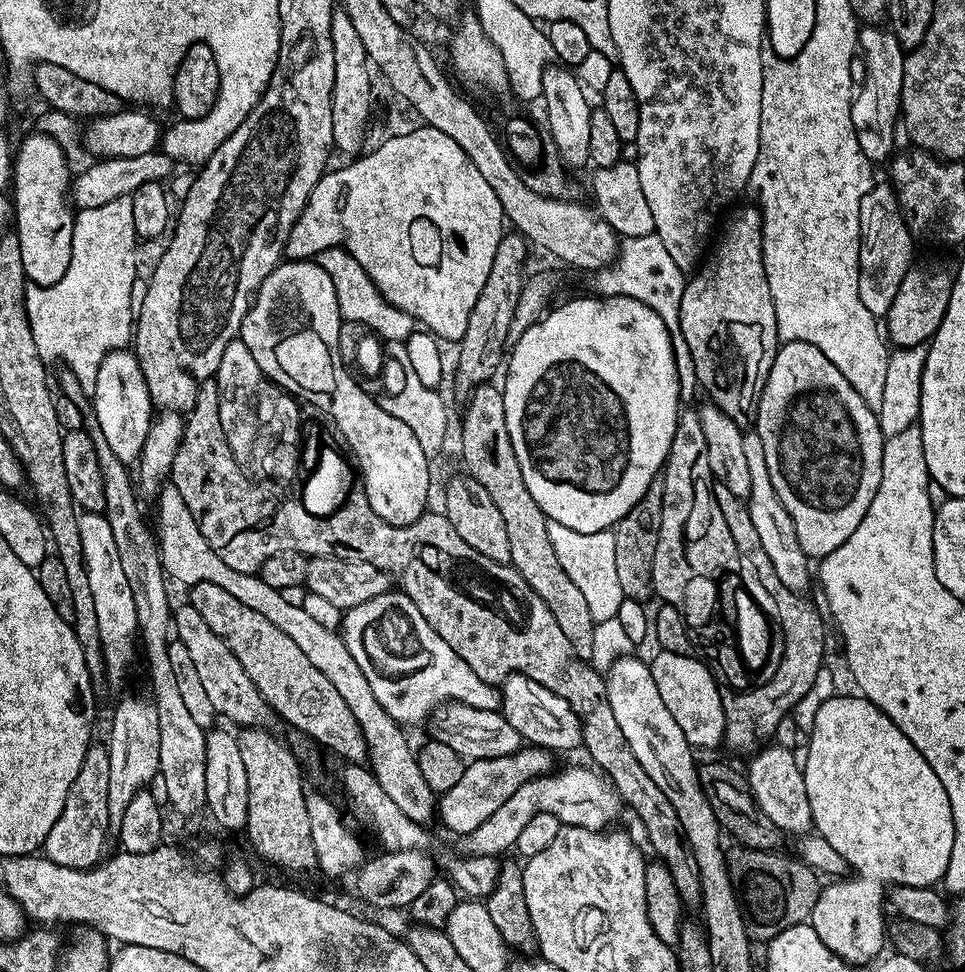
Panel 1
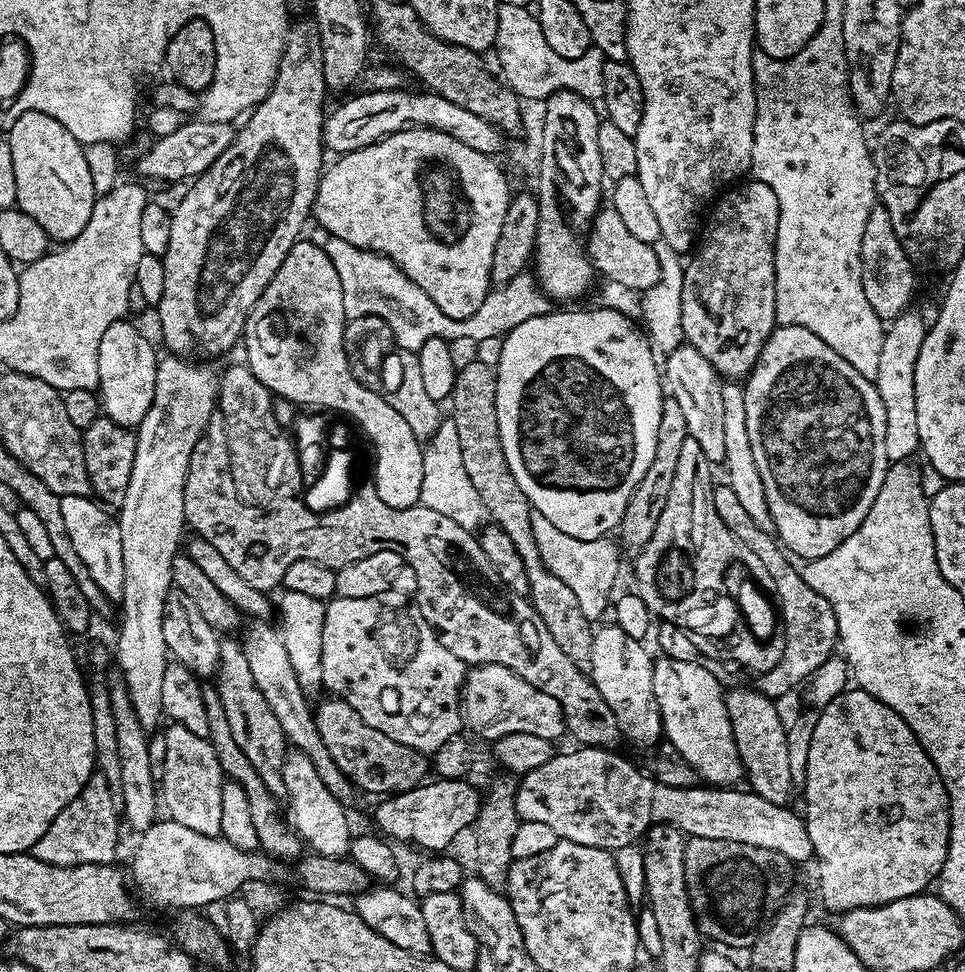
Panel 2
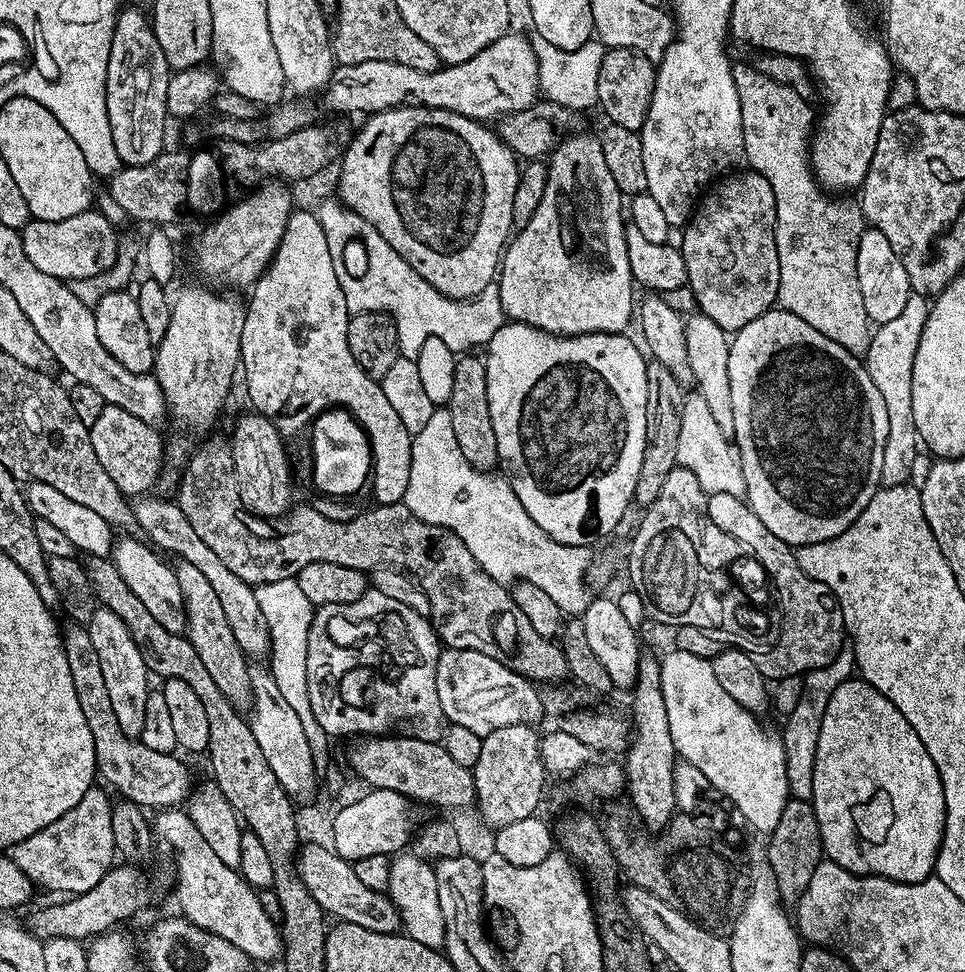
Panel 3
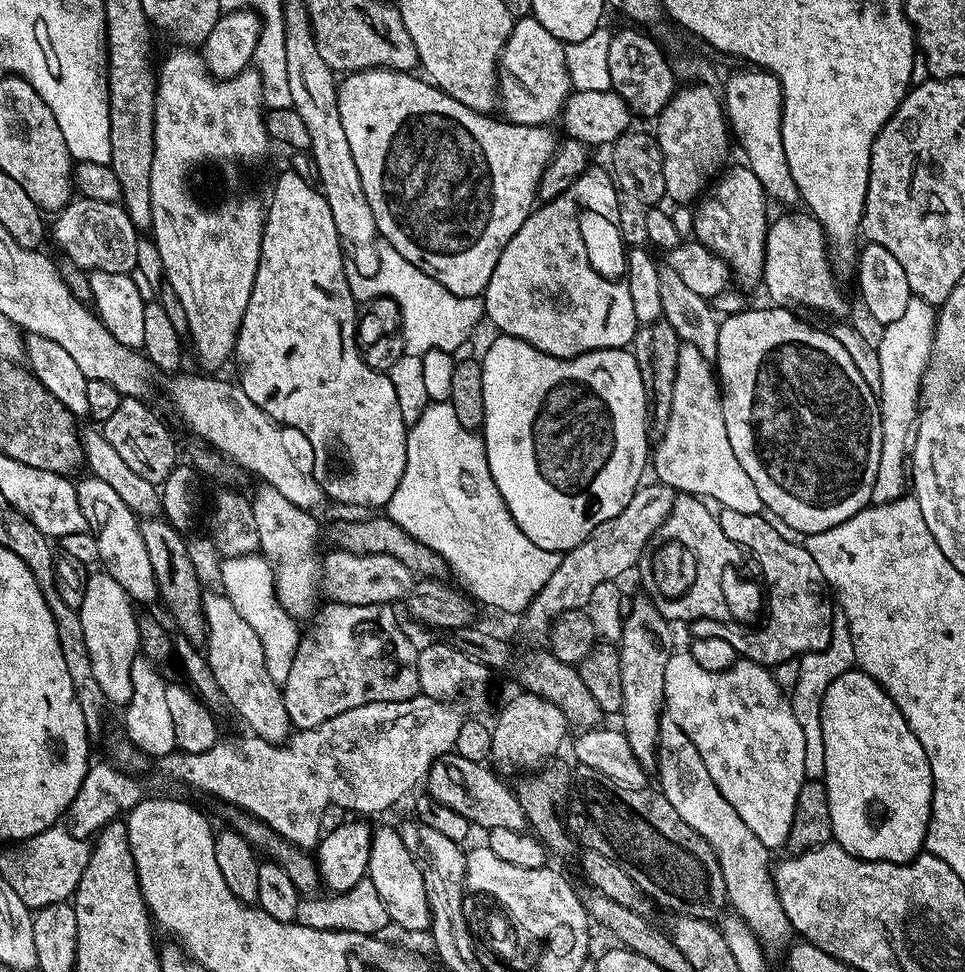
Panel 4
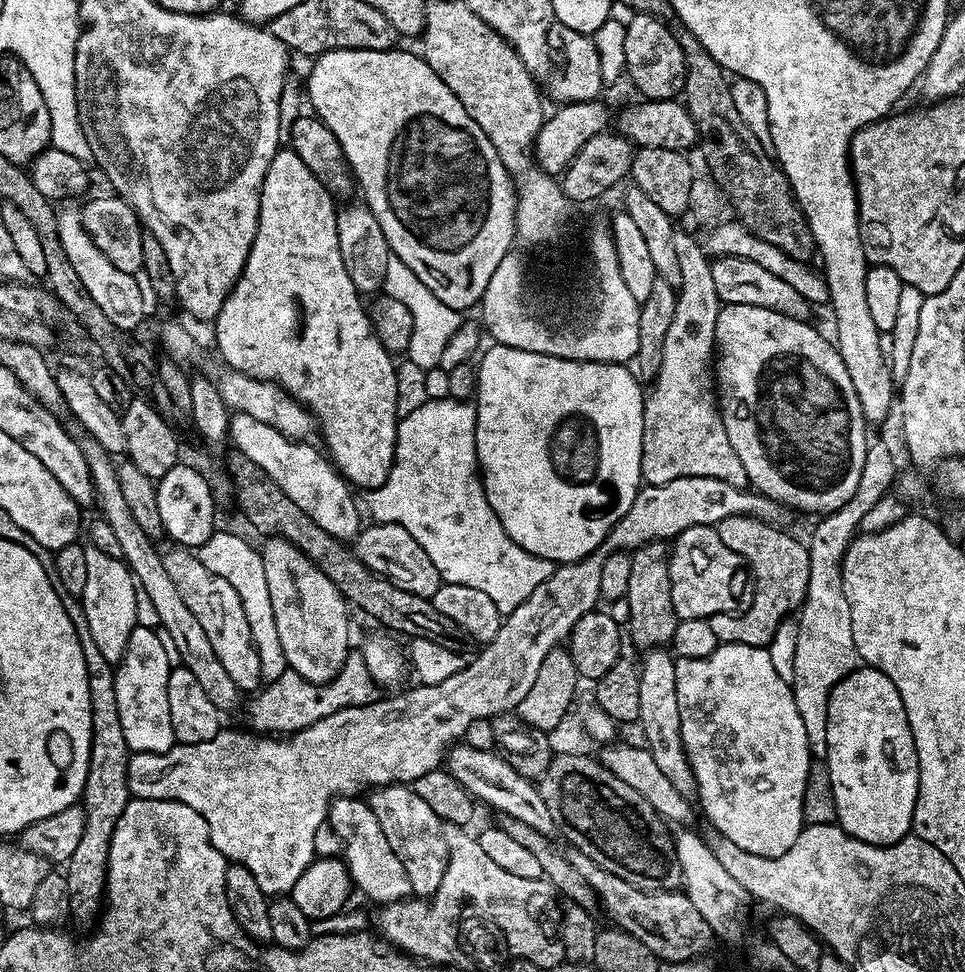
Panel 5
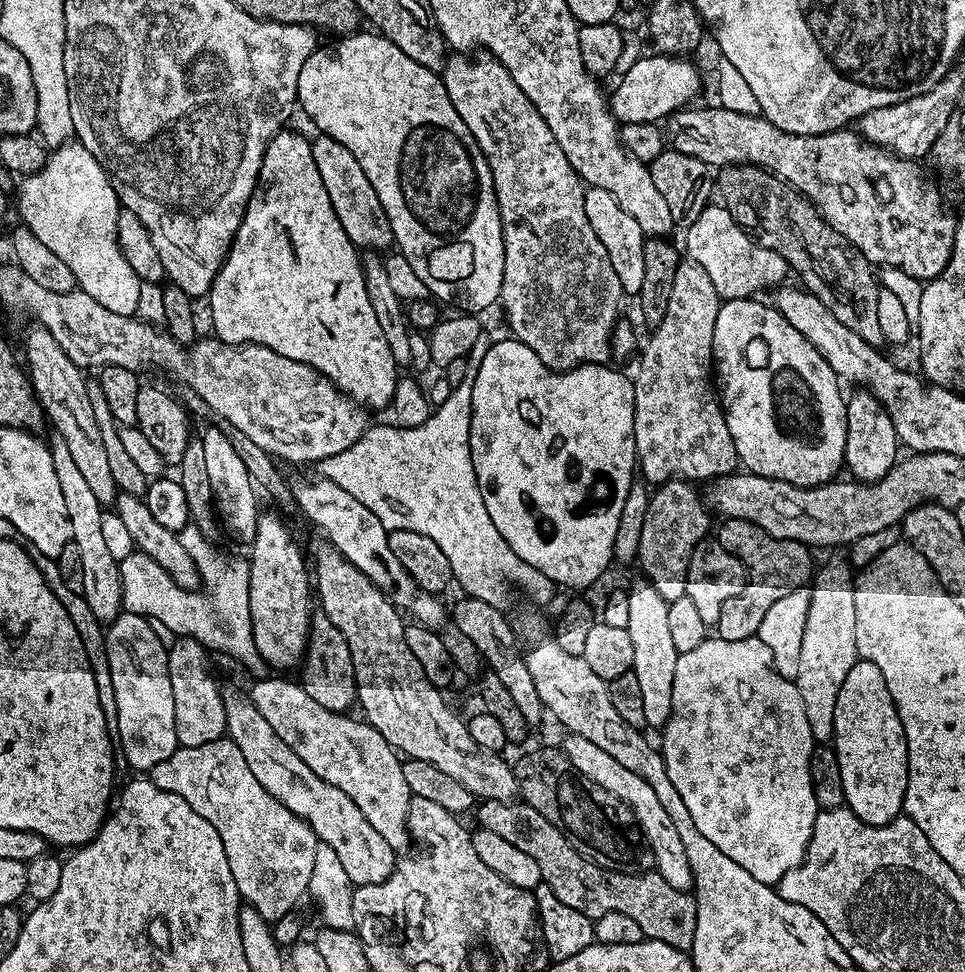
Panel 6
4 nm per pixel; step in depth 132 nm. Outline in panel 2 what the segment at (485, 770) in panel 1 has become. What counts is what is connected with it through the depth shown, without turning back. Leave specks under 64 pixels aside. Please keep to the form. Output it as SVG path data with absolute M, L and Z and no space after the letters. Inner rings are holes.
M433 779L408 791L385 797L376 808L374 818L376 827L385 837L393 841L412 841L428 852L445 851L454 835L463 828L475 823L480 812L482 794L467 779Z

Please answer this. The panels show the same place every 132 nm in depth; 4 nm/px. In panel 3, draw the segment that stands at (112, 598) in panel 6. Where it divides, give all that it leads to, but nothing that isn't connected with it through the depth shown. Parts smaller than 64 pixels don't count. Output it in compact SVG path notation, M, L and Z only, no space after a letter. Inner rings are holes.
M97 607L96 612L87 624L90 638L102 665L102 675L106 681L106 691L114 705L114 714L118 718L118 726L133 738L139 737L142 722L146 722L146 698L150 691L150 673L146 662L142 662L142 654L138 654L138 646L134 646L134 638L130 638L130 630L126 630L126 622L114 614L114 610Z

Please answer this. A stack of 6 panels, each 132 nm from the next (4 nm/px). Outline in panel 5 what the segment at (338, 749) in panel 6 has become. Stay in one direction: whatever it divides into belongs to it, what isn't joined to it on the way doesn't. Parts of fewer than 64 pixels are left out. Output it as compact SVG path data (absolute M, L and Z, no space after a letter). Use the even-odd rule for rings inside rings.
M386 784L382 788L375 789L371 793L372 797L367 797L366 803L370 810L374 810L374 818L378 818L378 826L382 826L382 834L392 842L394 854L402 862L406 874L410 878L412 896L416 898L430 898L438 890L442 882L442 874L446 874L447 866L447 844L444 837L444 824L414 794L410 786L402 784Z

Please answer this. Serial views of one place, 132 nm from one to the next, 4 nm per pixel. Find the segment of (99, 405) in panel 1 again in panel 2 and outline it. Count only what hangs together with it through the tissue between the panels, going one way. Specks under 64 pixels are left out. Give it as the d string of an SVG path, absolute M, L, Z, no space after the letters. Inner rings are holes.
M127 319L114 322L98 346L98 395L103 415L123 428L135 429L146 418L150 402L154 402L154 382L158 355L152 344Z

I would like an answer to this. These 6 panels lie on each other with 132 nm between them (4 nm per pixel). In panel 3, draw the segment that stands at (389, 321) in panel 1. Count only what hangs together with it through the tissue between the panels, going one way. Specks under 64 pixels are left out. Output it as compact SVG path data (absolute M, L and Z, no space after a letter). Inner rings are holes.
M329 166L297 183L294 188L294 200L301 209L310 210L322 222L326 234L326 246L330 246L330 258L334 258L334 274L342 286L349 313L386 312L396 324L396 333L400 343L400 355L415 360L422 342L426 338L442 338L446 346L457 354L487 346L490 338L498 334L500 327L506 323L506 317L499 297L496 282L486 286L478 296L471 300L452 300L444 296L422 274L410 267L408 263L356 212L351 212L340 203L335 195L328 196L328 188L335 189L340 179L340 169ZM350 243L358 244L362 254L362 264L354 265L352 255L346 255Z

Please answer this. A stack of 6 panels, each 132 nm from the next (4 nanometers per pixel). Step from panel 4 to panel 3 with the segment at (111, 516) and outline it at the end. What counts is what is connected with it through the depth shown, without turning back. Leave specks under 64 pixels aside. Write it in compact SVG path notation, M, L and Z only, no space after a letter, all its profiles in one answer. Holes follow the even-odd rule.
M121 535L115 541L115 572L122 574L126 586L130 586L130 590L134 590L134 594L143 602L146 610L150 610L151 616L157 622L162 622L162 626L166 626L166 630L183 633L187 629L188 619L184 609L182 586L178 586L175 567L171 563L167 564L163 559L167 560L155 547L149 546L143 539Z

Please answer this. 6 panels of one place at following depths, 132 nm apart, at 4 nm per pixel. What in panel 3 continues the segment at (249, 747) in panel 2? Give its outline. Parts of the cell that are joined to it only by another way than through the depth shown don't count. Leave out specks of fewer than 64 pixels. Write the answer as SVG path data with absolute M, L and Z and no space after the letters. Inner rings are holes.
M183 558L175 561L176 577L178 586L182 586L184 595L184 609L188 626L186 635L188 641L198 650L198 658L210 673L210 678L226 694L226 698L241 714L247 713L252 707L252 687L250 686L250 660L245 656L242 646L234 639L234 630L230 630L230 621L226 619L226 613L218 603L214 590L206 574L200 573L198 566L186 562Z

